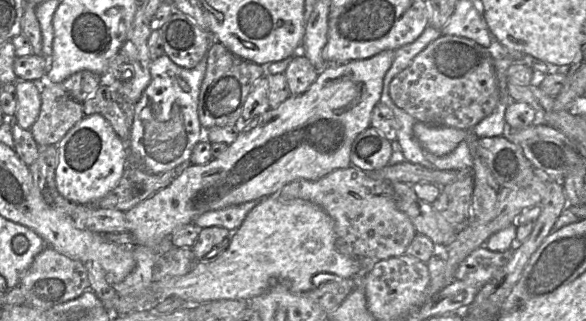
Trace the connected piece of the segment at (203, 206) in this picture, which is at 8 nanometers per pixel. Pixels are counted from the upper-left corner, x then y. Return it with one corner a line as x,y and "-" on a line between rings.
385,50
366,59
352,60
344,63
327,64
322,70
318,72
316,80
304,93
299,95
291,94
285,101
283,101
277,107
270,108
265,113
253,118
252,120
247,121
244,127
239,132
236,139
231,144
228,145
227,149
224,152
222,152
220,156
211,159
206,164
188,165
182,172
176,175
176,177
171,181
171,183
168,186
160,189
159,191
155,192
154,194
152,194
145,200
141,201
131,209
124,212
127,221
128,232
133,235
136,242
136,244
133,246
135,267
133,271
122,282
112,285
116,293
119,295
127,295
133,290
143,291
146,288
148,288
148,286
152,283
153,266
158,257
158,254
156,253
156,248
158,247
159,243
165,237
170,237
171,233
178,227
185,224
193,223
194,220
201,214
208,211
220,210
230,206
243,204
255,199
267,198
273,194
276,194
280,189
282,189
283,186
292,181
298,179
316,181
336,169
342,169
351,166
350,152
352,143
359,133
370,127
373,108
375,107
376,104
378,104
378,102
380,102
383,78
387,70
391,66
393,59
394,59
394,51

